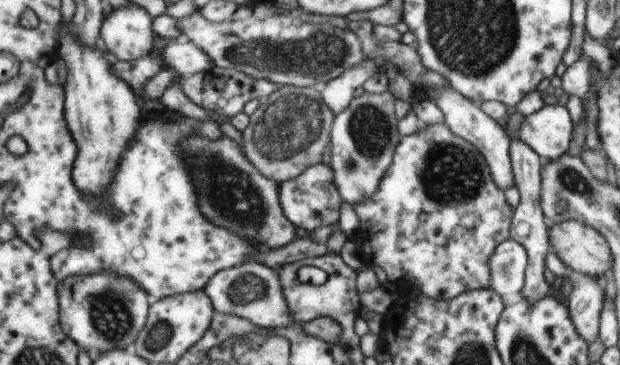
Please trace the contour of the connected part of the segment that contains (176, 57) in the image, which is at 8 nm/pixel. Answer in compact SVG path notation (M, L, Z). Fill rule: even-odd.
M172 41L160 53L167 67L174 67L181 77L192 77L210 70L215 64L213 59L194 41Z

